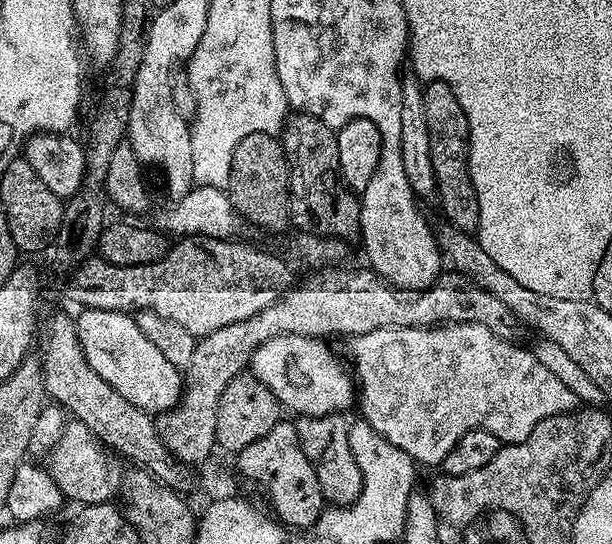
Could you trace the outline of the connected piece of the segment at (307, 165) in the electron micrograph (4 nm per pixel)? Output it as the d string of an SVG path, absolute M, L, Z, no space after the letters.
M294 112L283 130L289 154L289 215L301 233L338 239L356 238L361 232L361 202L358 194L345 188L339 176L339 143L331 128L306 113Z

